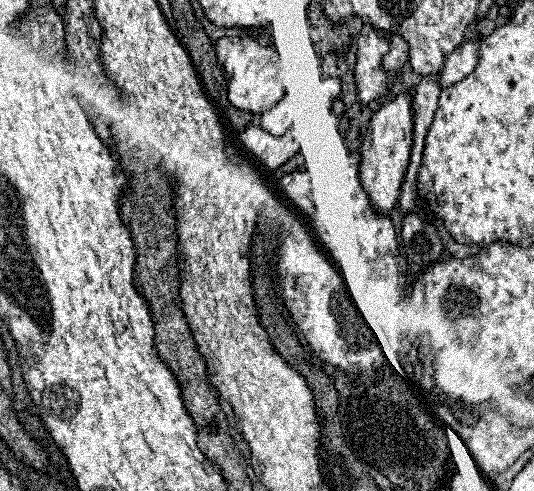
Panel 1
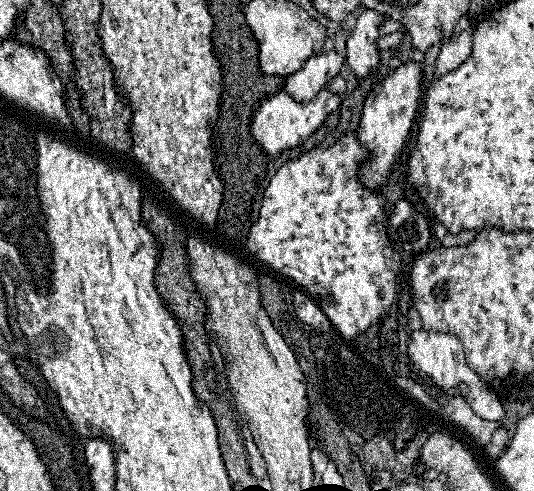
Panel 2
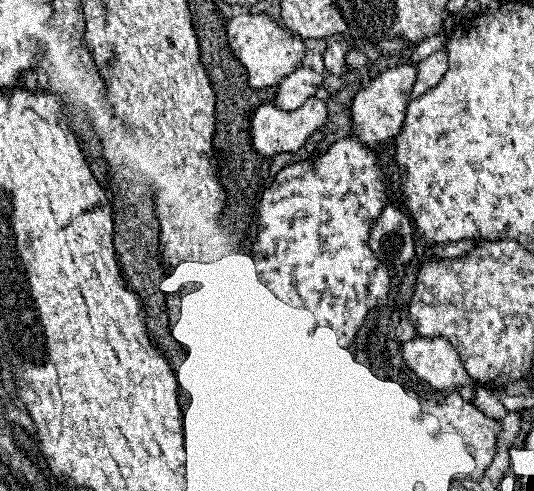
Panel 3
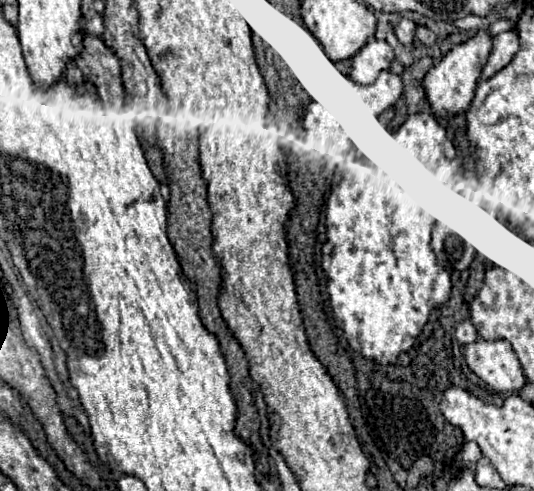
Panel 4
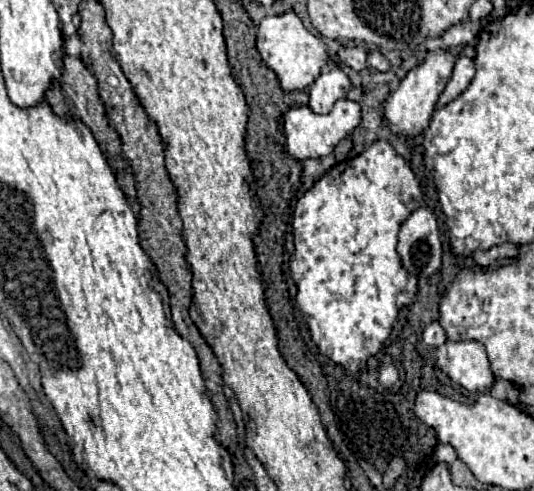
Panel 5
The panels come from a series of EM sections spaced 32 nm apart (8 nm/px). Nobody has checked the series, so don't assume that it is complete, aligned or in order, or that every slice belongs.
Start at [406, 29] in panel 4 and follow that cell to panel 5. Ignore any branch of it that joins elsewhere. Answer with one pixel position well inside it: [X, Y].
[357, 58]

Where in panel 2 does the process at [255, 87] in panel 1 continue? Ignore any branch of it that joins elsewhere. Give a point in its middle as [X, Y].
[288, 37]

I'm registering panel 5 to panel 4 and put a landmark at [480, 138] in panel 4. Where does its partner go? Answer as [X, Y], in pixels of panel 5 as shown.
[438, 165]

